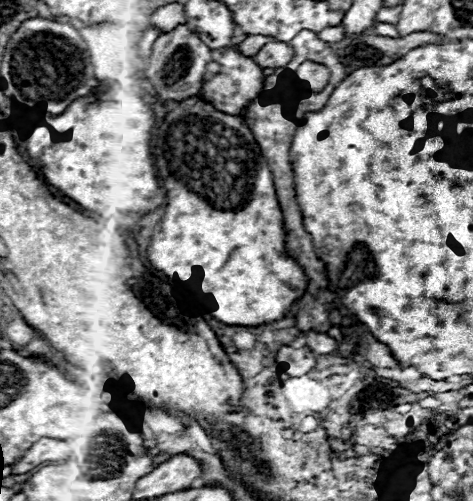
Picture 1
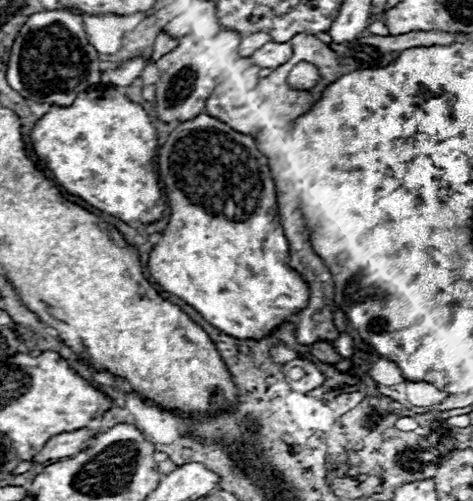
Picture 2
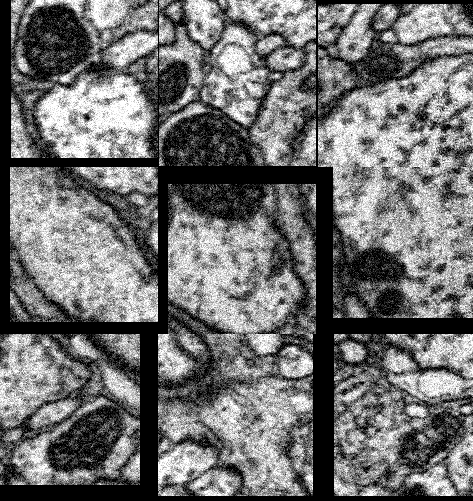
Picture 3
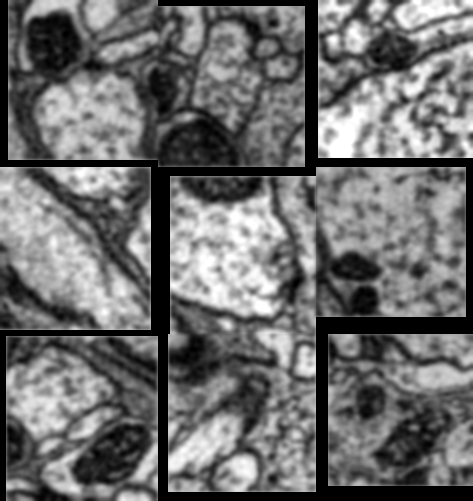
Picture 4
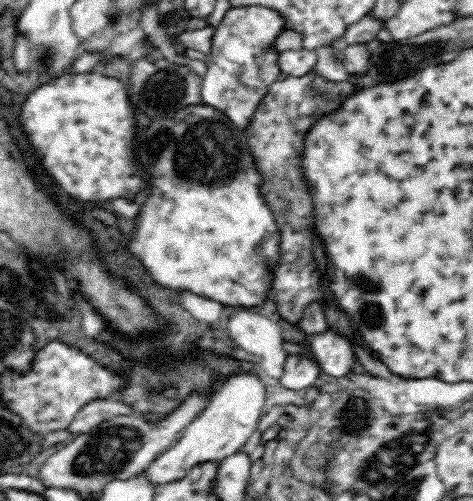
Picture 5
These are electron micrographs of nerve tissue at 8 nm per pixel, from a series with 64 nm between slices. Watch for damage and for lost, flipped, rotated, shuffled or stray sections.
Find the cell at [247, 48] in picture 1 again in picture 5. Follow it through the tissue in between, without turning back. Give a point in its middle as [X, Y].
[288, 41]

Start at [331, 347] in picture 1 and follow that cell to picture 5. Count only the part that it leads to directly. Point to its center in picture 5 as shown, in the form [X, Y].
[314, 322]

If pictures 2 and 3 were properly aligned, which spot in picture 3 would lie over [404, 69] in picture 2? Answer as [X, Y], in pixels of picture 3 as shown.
[413, 80]

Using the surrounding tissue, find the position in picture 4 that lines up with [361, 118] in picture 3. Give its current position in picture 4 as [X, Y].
[362, 105]

